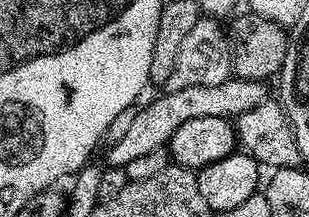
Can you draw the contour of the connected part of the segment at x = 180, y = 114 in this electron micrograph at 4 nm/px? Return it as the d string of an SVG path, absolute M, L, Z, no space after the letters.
M229 78L225 84L218 86L186 86L182 90L165 91L165 96L152 100L146 106L138 107L135 119L121 141L114 141L107 145L107 163L114 168L127 166L134 158L145 154L154 154L154 150L164 148L171 140L174 130L182 126L182 122L190 122L190 118L214 118L223 116L235 118L246 110L254 110L254 106L265 103L265 85L259 80L242 80Z

